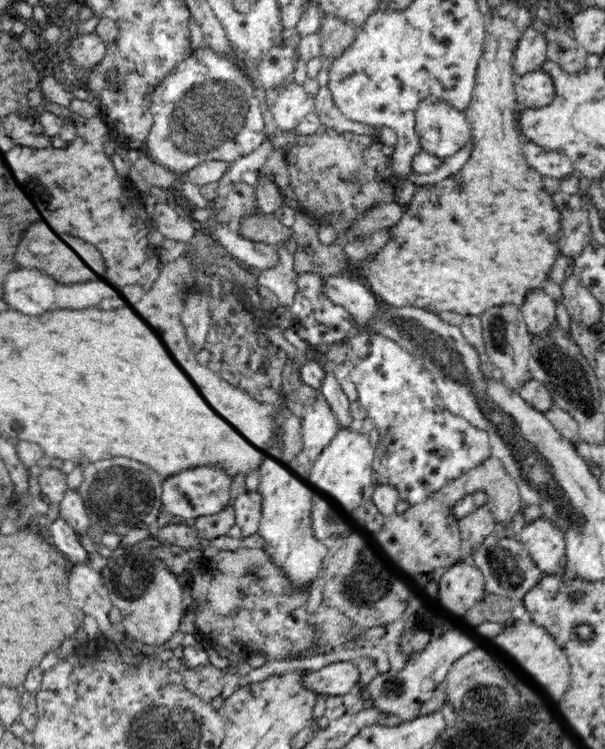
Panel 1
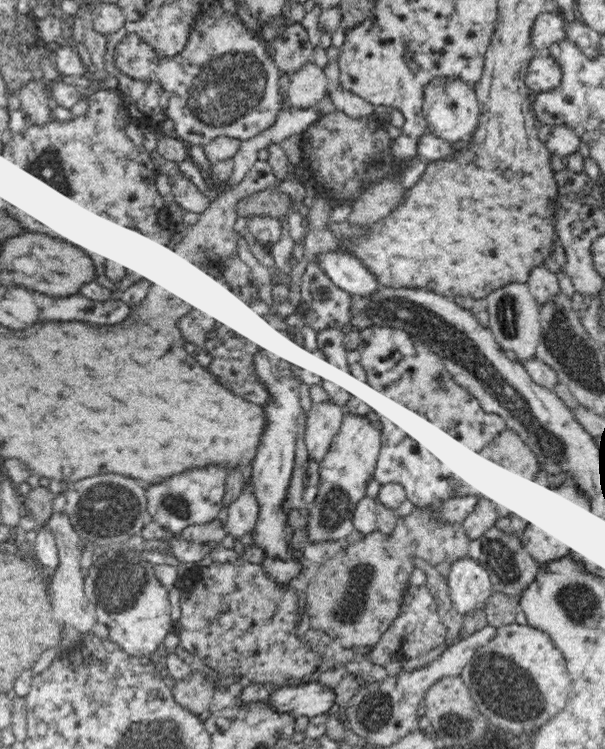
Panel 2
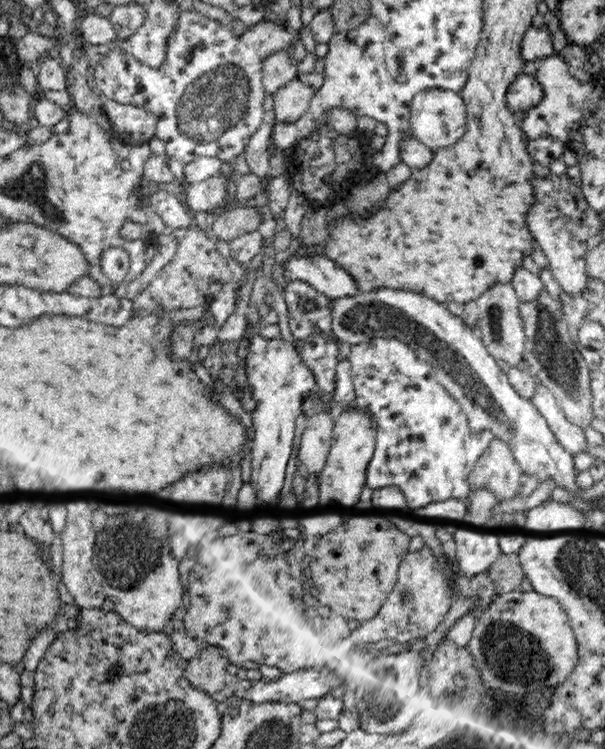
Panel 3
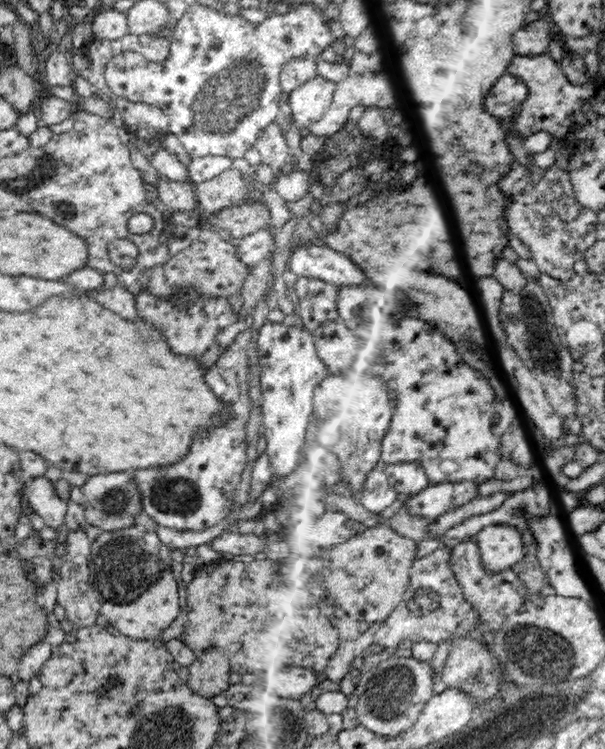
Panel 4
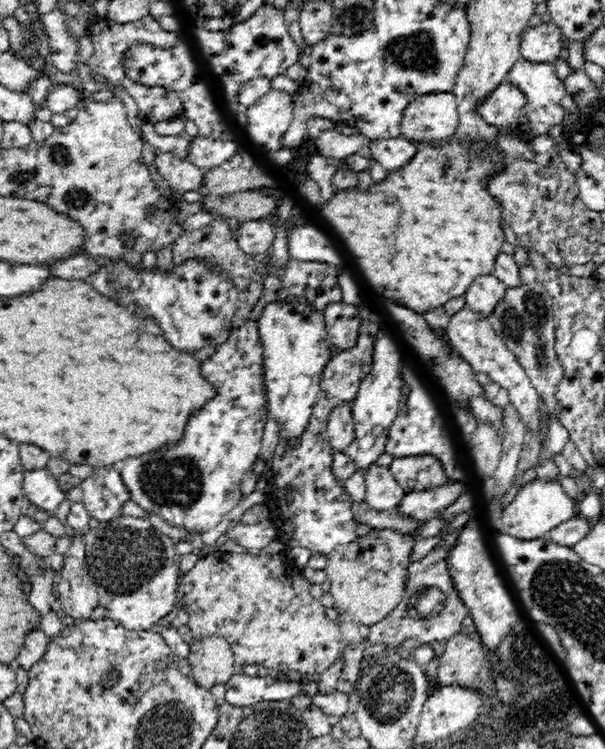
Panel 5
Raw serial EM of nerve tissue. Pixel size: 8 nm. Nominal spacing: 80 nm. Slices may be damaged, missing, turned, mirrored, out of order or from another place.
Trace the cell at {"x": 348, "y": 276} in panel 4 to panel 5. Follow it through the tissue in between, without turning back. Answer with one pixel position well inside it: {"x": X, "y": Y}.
{"x": 307, "y": 242}

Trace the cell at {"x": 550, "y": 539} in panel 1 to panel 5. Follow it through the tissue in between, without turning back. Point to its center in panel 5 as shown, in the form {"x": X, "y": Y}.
{"x": 541, "y": 505}

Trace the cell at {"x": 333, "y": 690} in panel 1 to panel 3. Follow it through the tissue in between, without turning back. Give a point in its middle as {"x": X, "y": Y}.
{"x": 296, "y": 687}

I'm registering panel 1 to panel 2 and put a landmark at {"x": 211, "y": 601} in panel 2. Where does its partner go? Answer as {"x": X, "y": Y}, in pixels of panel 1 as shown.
{"x": 222, "y": 586}

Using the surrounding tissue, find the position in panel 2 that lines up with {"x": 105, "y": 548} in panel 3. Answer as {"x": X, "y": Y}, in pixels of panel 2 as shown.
{"x": 94, "y": 572}

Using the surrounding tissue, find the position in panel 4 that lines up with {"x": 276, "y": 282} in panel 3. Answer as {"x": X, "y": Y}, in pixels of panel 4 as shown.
{"x": 294, "y": 279}

